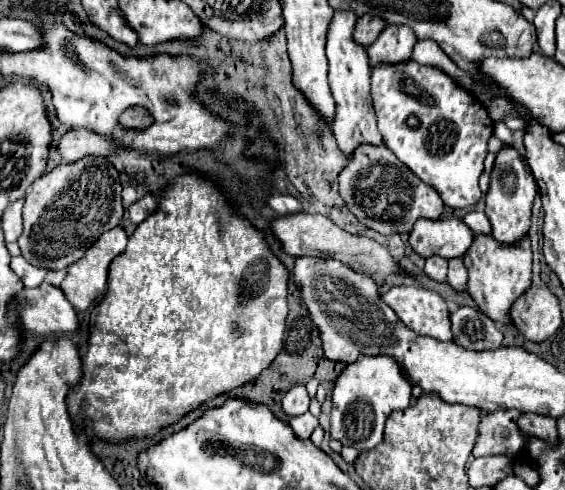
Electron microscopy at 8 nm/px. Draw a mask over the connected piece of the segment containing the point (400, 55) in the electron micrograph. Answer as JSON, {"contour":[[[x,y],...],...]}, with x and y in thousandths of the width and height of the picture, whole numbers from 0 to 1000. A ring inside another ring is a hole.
{"contour":[[[688,49],[671,69],[671,78],[650,98],[653,102],[653,131],[664,135],[667,127],[713,127],[727,118],[727,102],[735,94],[735,69],[720,53]]]}

